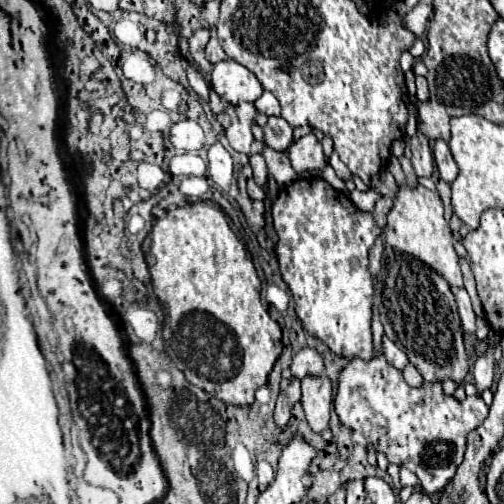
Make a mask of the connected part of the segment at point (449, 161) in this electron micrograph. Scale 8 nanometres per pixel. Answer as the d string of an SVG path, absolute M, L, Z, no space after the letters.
M438 139L438 141L434 143L432 153L434 153L436 167L438 167L438 171L440 171L440 177L442 177L446 183L452 183L452 181L458 177L460 171L458 171L458 165L456 165L452 153L450 153L448 143L442 141L442 139Z

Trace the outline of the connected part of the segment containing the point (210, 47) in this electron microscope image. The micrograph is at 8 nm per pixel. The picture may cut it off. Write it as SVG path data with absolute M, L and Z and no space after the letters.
M212 31L212 37L210 37L208 45L206 45L206 59L208 59L212 65L216 65L218 61L226 59L226 53L224 53L224 49L222 49L222 43L220 43L220 39L216 37L214 31Z

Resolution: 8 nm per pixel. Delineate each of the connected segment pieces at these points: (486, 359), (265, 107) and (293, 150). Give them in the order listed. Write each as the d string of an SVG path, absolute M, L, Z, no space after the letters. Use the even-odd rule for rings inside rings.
M488 345L488 349L478 357L474 365L476 389L482 391L492 387L492 379L494 379L494 345Z
M264 91L256 101L254 101L254 107L258 113L264 113L264 115L280 115L280 103L278 99L270 93L270 91Z
M308 133L302 139L294 141L288 149L288 157L290 157L292 167L298 175L304 171L310 171L310 169L324 169L326 167L326 157L324 157L322 145L314 133Z

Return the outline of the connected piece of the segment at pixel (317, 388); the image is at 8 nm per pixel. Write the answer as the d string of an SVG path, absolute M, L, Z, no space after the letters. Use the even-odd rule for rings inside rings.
M326 375L302 379L302 407L312 431L320 433L328 427L332 409L332 385Z

